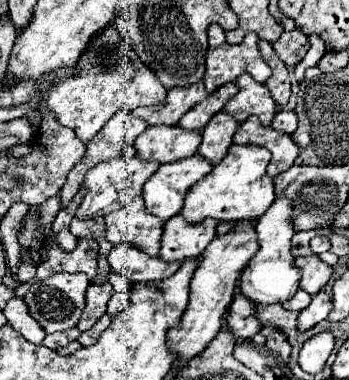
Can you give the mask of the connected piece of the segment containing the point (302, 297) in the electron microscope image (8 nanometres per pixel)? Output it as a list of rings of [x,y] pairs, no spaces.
[[[297,290],[297,292],[295,292],[295,296],[293,296],[291,300],[283,302],[283,308],[293,310],[293,312],[301,312],[303,308],[307,308],[307,306],[309,306],[309,302],[311,302],[311,296],[309,296],[307,292],[303,292],[303,290]]]

